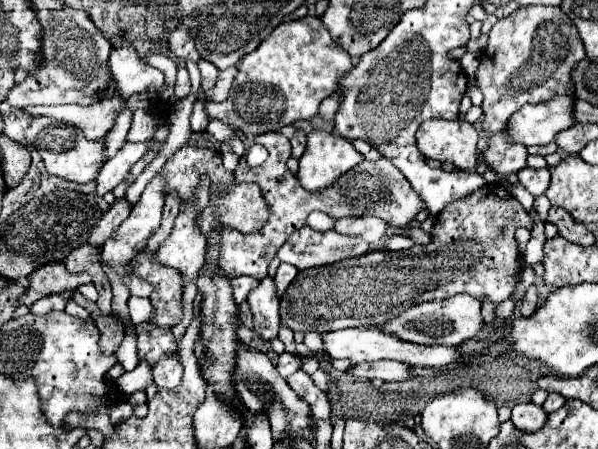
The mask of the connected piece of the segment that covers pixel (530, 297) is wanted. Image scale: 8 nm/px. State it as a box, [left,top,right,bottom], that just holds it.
[520,286,538,316]

